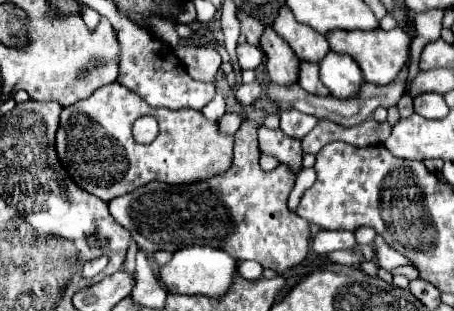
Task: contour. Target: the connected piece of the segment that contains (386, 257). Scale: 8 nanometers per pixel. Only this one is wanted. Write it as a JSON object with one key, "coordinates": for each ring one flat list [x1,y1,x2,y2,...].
{"coordinates":[[376,235,374,245,377,248,377,263,383,269,391,272,398,266,412,265,407,257,390,247,381,236]]}

